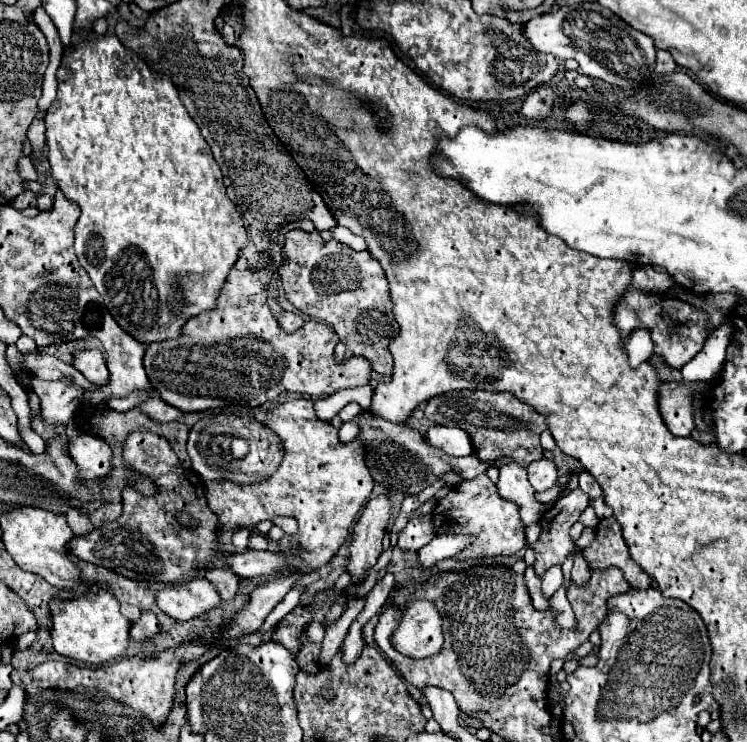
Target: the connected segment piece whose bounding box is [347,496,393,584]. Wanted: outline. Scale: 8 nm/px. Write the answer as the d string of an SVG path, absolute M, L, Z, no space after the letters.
M379 496L367 502L353 527L353 538L349 544L347 572L351 574L351 584L361 584L383 552L383 534L392 512L393 506L387 496Z

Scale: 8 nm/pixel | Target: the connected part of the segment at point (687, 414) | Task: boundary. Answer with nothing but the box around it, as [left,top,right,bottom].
[657,382,695,438]

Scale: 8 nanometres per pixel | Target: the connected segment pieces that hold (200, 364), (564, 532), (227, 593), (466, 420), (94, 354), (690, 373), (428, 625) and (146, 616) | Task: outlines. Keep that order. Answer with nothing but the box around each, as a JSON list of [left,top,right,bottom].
[[145,266,371,412],[529,488,587,576],[203,568,239,600],[425,390,547,468],[73,350,109,386],[681,322,731,382],[391,600,443,658],[129,612,159,640]]

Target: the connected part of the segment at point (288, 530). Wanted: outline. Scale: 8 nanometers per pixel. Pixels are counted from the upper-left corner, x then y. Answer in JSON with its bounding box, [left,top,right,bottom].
[271,516,297,534]

